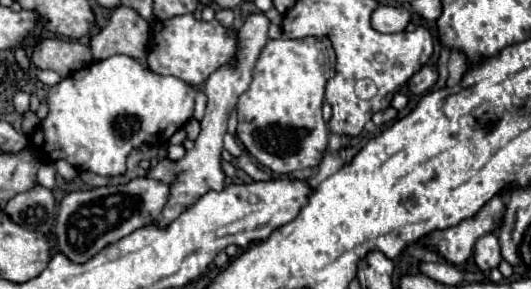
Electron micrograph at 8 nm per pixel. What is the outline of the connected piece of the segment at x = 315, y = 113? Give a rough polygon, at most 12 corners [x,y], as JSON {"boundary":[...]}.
{"boundary":[[327,37],[269,39],[237,139],[277,175],[319,165]]}

